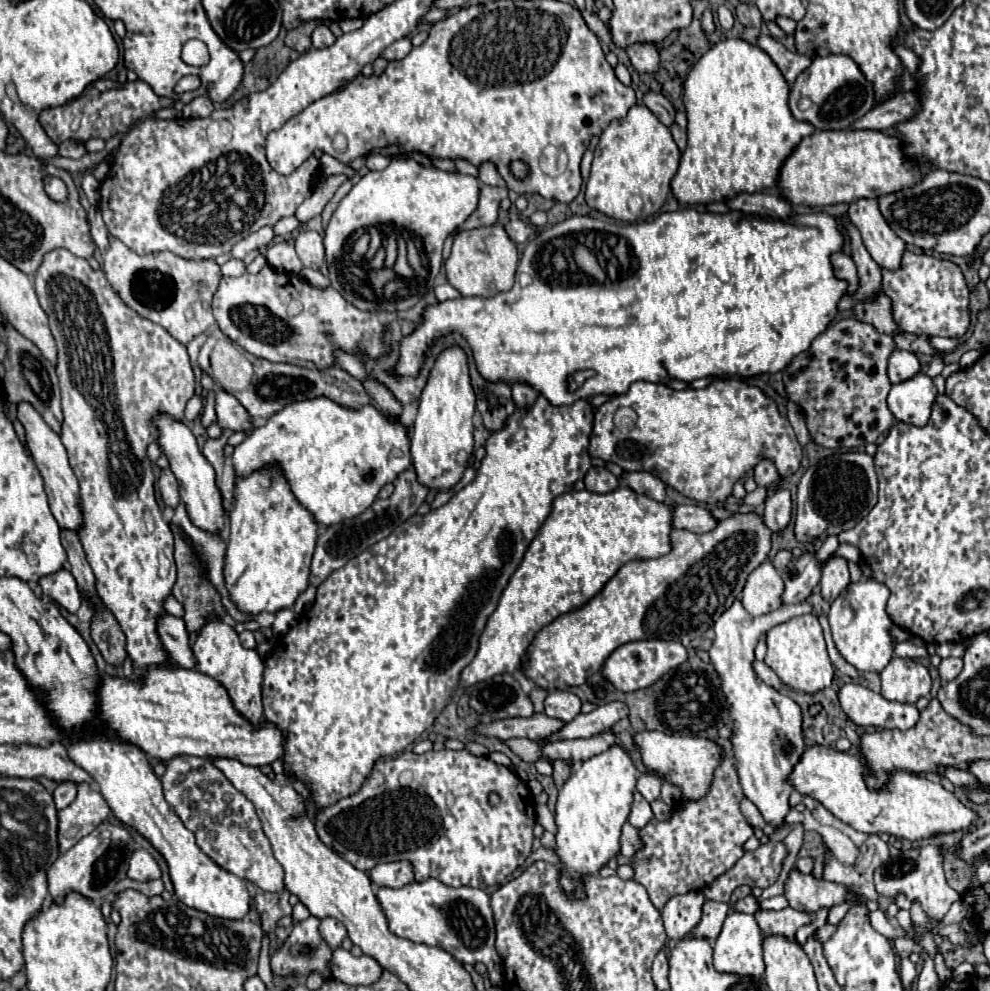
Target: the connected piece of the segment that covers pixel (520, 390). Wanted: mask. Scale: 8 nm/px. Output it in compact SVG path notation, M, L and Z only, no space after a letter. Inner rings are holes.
M516 382L512 386L512 398L516 402L516 406L532 406L534 400L536 400L538 392L530 386L530 384L524 384L524 382Z

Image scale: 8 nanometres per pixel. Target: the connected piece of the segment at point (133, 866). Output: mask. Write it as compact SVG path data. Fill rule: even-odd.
M136 850L130 858L130 868L128 868L128 878L130 880L138 880L138 882L146 882L146 880L156 880L160 878L160 866L156 864L156 860L150 856L150 852L146 850Z

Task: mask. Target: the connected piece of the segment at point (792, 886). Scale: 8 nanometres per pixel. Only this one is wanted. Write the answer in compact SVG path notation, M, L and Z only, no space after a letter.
M796 870L790 872L786 880L786 892L784 892L788 904L794 910L816 914L820 908L832 908L846 900L854 904L864 904L866 898L862 894L854 894L846 886L838 886L836 882L818 880L814 876L798 874Z

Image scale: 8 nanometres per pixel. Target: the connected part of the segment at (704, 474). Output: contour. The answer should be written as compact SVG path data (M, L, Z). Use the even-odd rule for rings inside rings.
M738 378L714 380L702 390L672 390L664 384L634 382L626 394L612 396L606 404L596 408L588 452L592 458L618 464L624 472L664 472L664 484L672 486L690 500L704 504L710 502L710 506L722 504L732 494L732 484L740 480L750 468L754 468L764 458L764 454L776 464L780 476L790 476L796 472L802 458L802 446L798 440L794 446L794 430L790 422L780 416L774 400L770 400L760 388L748 386ZM620 406L630 406L638 414L636 426L630 432L620 432L614 426L614 414Z

